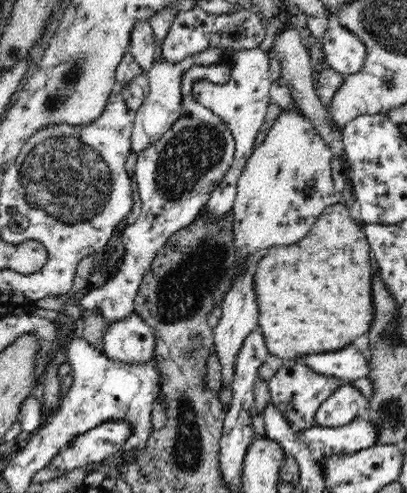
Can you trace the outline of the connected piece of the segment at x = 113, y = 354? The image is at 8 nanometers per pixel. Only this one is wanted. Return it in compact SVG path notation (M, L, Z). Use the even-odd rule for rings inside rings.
M132 312L123 321L107 327L102 351L113 362L144 366L154 358L152 329Z

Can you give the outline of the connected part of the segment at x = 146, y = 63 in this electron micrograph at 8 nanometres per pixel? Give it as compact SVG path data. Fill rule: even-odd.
M138 21L132 29L129 53L134 56L144 72L150 70L155 61L159 59L154 51L156 50L156 44L151 24Z

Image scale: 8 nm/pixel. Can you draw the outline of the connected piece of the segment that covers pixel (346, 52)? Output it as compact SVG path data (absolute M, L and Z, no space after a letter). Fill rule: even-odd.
M332 24L322 40L325 60L331 68L343 75L351 75L363 69L367 46L345 27Z

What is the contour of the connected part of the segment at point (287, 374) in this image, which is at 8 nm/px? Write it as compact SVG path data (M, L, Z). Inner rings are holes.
M284 360L280 371L274 374L270 380L270 404L283 410L288 416L288 421L294 423L298 430L304 431L316 426L316 411L343 384L340 378L320 374L299 360Z

